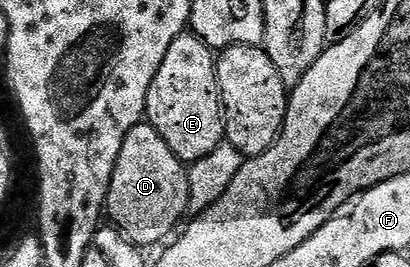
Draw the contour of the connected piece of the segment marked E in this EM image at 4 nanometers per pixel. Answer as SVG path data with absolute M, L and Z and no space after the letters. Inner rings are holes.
M185 30L170 42L154 82L150 82L150 94L146 94L147 123L162 134L166 146L185 166L191 166L206 158L225 139L224 106L220 103L220 83L216 77L218 56L213 49L196 37L195 32Z

